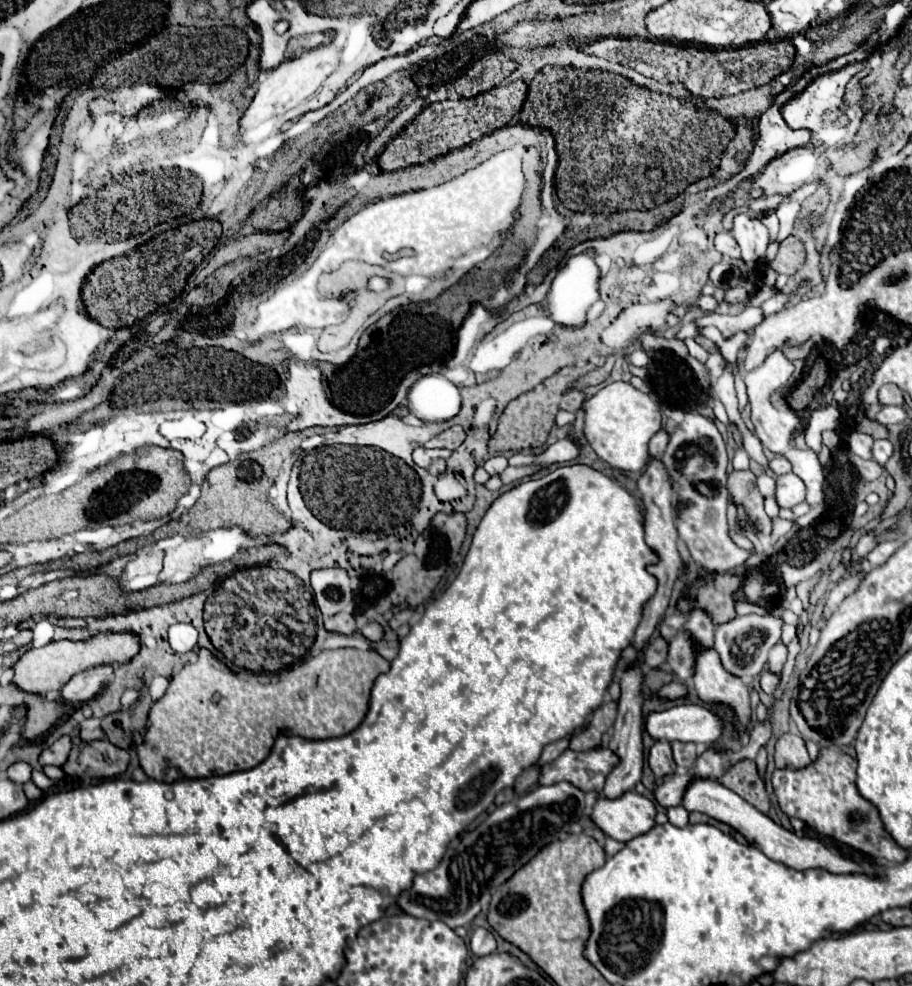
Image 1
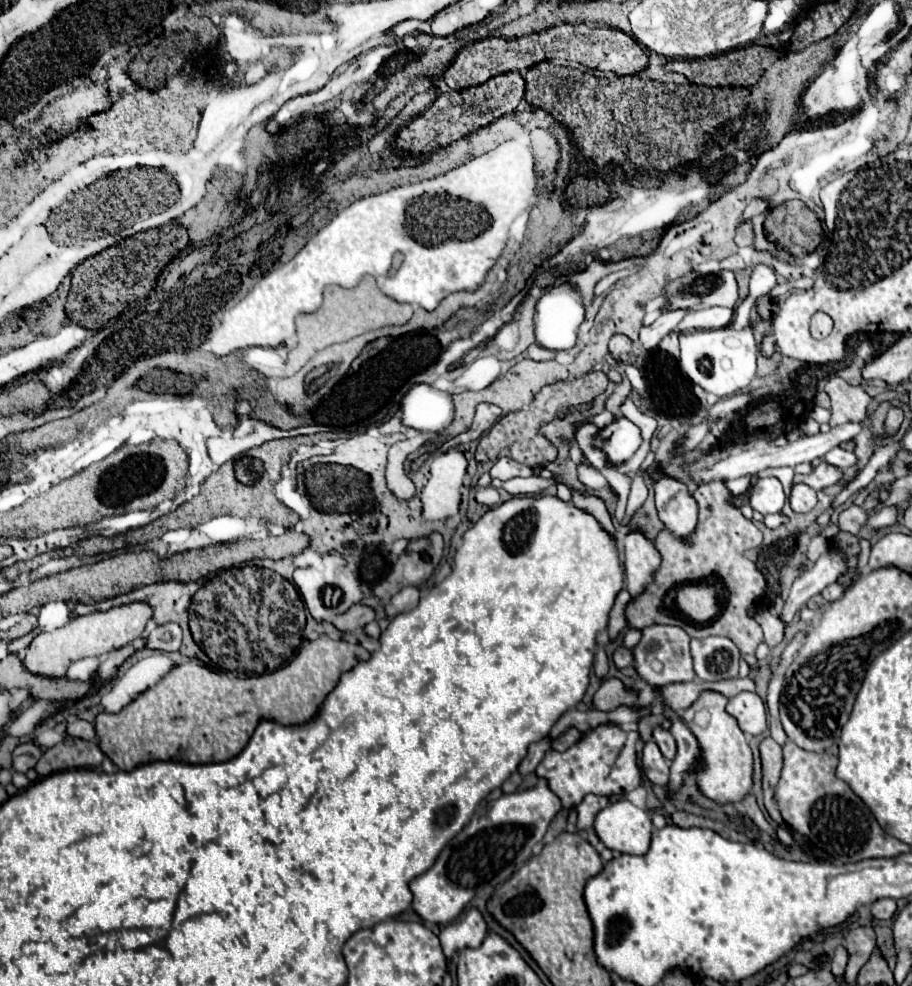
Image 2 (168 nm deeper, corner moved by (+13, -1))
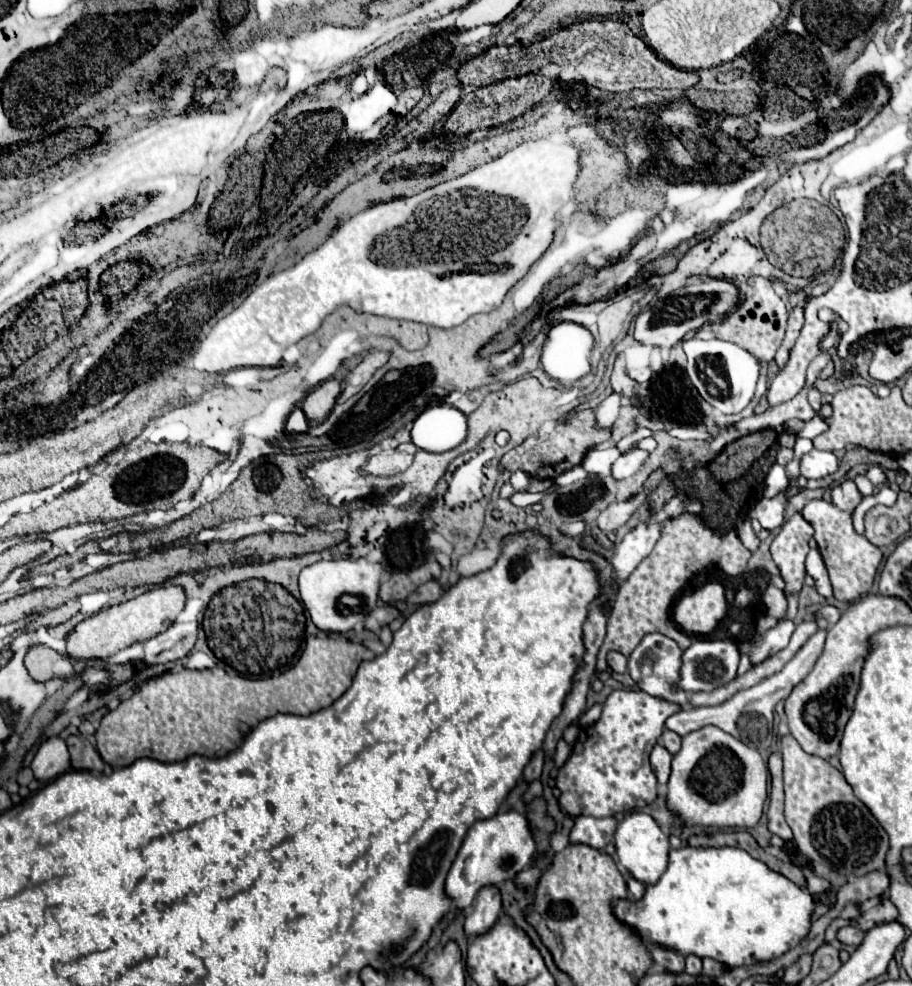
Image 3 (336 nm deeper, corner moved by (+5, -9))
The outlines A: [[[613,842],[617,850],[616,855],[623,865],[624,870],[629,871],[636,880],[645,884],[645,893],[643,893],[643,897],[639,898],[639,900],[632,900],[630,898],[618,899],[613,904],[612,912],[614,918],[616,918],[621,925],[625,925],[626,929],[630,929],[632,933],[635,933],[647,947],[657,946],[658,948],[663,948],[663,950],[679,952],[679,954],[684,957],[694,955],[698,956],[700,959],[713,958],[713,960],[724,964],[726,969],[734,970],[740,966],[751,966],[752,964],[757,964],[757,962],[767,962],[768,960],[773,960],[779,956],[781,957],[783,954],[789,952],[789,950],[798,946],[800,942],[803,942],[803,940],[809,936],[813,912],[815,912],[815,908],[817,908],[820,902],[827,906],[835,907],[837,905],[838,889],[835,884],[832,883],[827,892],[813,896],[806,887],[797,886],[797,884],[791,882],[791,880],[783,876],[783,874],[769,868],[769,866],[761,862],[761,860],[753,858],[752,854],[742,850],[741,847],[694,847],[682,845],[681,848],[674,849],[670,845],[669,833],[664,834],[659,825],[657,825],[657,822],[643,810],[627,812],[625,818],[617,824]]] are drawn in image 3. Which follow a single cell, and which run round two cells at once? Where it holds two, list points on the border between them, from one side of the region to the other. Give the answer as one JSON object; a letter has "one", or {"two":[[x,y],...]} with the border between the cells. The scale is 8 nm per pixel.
{"A":{"two":[[671,846],[667,855],[666,868],[660,878],[653,883],[647,882],[645,884]]}}

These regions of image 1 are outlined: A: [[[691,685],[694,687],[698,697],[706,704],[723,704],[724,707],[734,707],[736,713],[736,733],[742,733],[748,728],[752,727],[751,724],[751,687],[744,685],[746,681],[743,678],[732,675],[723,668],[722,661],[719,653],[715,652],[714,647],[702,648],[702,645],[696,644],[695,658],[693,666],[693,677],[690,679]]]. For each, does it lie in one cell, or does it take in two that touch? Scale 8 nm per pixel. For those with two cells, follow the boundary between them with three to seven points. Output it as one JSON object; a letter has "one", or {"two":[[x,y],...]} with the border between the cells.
{"A":"one"}

